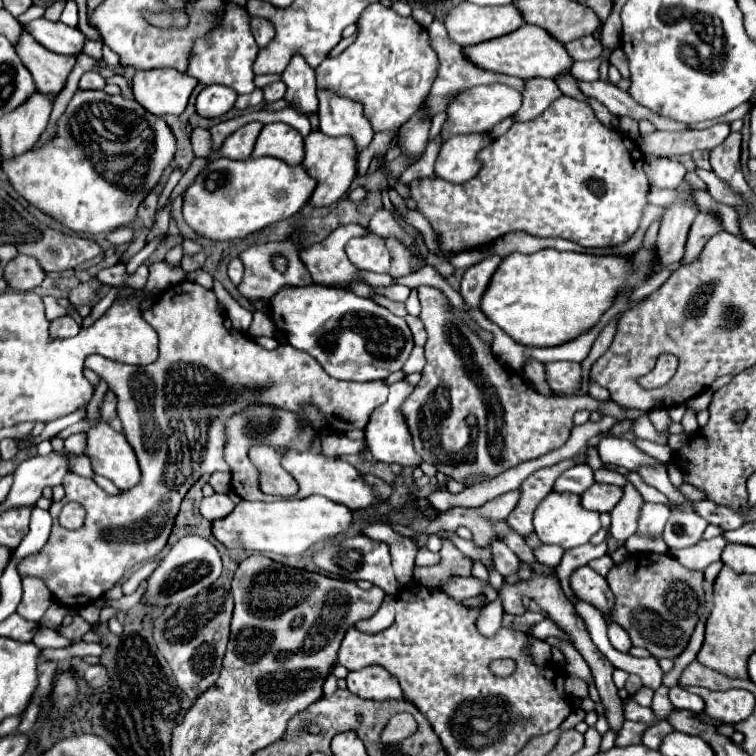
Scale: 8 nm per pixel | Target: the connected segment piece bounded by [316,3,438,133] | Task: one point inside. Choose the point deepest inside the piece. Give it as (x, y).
(389, 68)

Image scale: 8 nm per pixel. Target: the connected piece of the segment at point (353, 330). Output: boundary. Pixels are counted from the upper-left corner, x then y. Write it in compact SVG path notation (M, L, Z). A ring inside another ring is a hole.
M284 285L268 299L274 325L288 337L288 343L312 355L328 375L336 379L372 381L386 379L392 371L404 367L414 347L408 323L372 299L342 291L336 287Z

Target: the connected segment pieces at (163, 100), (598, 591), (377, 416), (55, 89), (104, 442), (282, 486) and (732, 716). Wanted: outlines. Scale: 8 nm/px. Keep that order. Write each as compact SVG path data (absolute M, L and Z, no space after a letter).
M176 69L136 71L132 79L134 99L152 115L182 115L198 79Z
M584 565L572 573L570 585L580 601L596 607L606 621L612 621L610 613L614 609L614 595L602 575L596 575L588 565Z
M408 379L396 381L390 385L390 395L388 401L384 405L380 405L372 415L370 415L370 423L366 427L366 443L372 451L372 455L382 461L382 463L398 463L398 465L408 465L408 467L418 467L422 463L422 457L416 453L414 443L412 443L412 435L406 423L406 417L402 413L402 405L404 401L410 397L410 393L414 391L414 385L408 383Z
M28 33L22 35L16 51L26 69L32 73L40 93L52 95L52 99L56 99L58 93L66 87L66 79L76 65L76 57L48 51Z
M108 423L88 431L88 457L98 475L108 477L122 491L140 483L142 471L128 439Z
M260 445L260 447L250 448L248 451L249 459L260 473L259 481L262 492L274 495L274 491L282 490L284 497L292 497L297 494L299 486L295 479L280 465L282 455L284 455L284 451L274 445Z
M686 687L706 701L706 715L722 723L738 723L752 715L754 695L744 689L732 691L710 691L704 687Z

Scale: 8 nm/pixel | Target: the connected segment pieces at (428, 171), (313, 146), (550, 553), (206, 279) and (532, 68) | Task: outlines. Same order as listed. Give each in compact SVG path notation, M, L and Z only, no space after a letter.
M440 134L428 142L424 155L418 162L410 165L398 179L400 183L407 185L416 178L432 178L435 176L434 164L441 148Z
M316 131L310 133L304 139L304 161L302 167L306 169L306 173L314 179L316 177L316 189L310 197L310 205L312 207L326 207L332 205L334 201L338 201L342 195L348 193L354 177L356 177L356 149L352 147L352 139L350 137L324 137L324 133Z
M543 544L541 547L533 550L533 553L537 561L555 568L559 565L564 551L560 546Z
M198 269L198 271L192 271L192 273L188 273L188 279L190 279L190 281L194 281L194 283L198 283L198 285L202 285L204 289L212 289L212 283L214 283L212 275L204 273L202 269Z
M522 25L520 29L504 37L484 41L480 45L464 47L464 57L468 57L472 65L486 69L490 73L504 73L504 75L512 75L520 79L534 79L534 77L554 79L556 75L562 75L566 69L572 67L572 59L566 53L564 45L536 25Z

